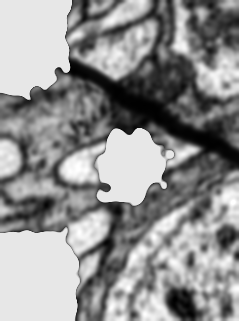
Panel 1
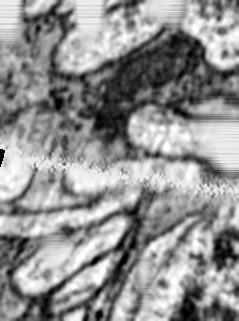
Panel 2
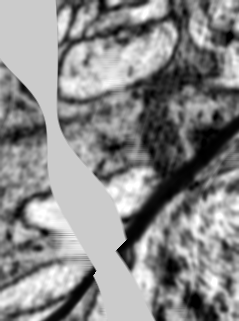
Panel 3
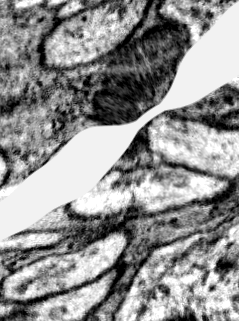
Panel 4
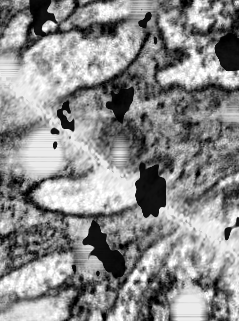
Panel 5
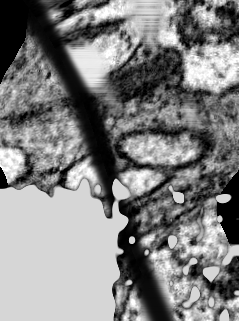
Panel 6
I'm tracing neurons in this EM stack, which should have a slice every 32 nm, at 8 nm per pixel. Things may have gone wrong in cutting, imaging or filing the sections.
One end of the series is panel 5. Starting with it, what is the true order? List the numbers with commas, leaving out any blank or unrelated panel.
5, 3, 6, 1, 4, 2

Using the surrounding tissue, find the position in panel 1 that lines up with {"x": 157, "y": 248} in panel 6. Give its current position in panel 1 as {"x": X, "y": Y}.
{"x": 191, "y": 218}

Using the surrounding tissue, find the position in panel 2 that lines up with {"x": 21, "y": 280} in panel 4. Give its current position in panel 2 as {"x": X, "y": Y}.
{"x": 27, "y": 274}

